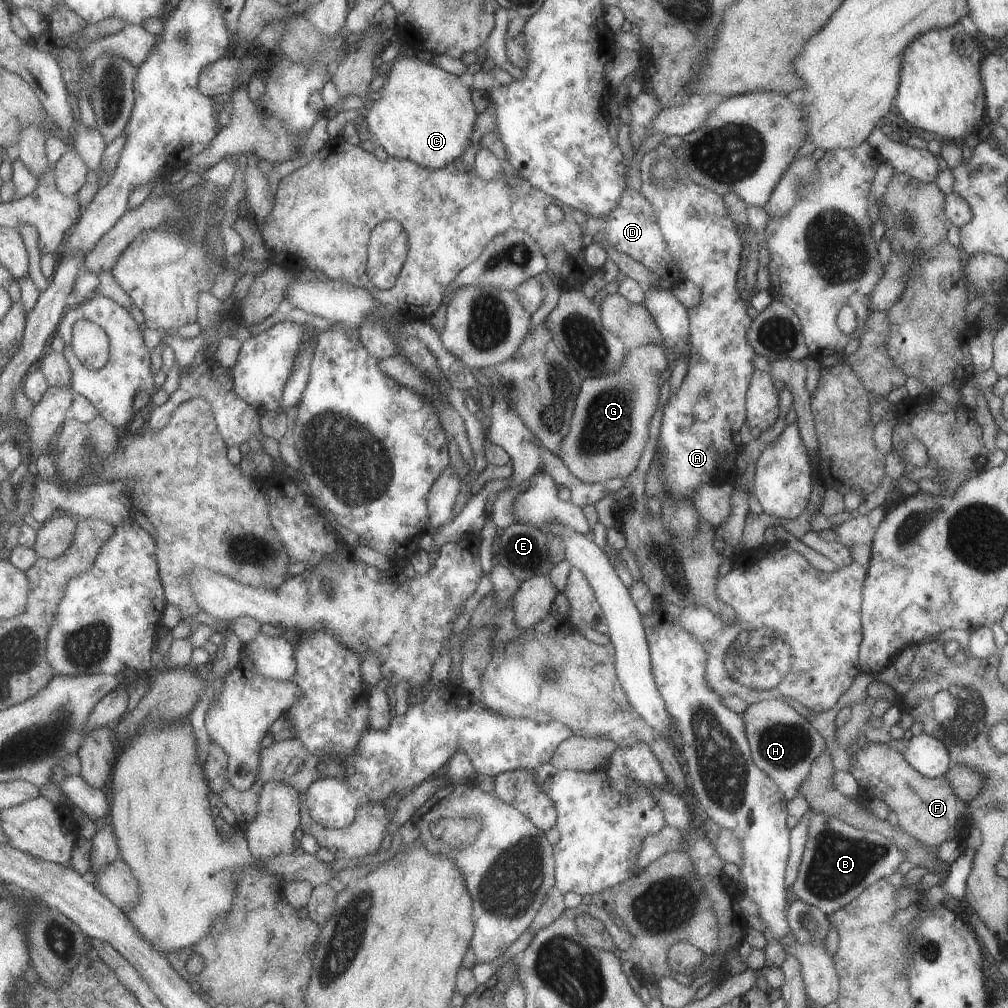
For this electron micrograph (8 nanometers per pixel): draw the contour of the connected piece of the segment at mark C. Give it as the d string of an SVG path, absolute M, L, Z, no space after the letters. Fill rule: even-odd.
M400 42L400 59L393 63L388 83L384 86L379 100L369 103L363 115L368 123L376 143L381 144L387 154L398 159L407 159L421 166L433 169L445 168L466 153L473 140L479 115L471 98L471 88L462 80L460 75L455 75L437 66L426 64L419 60L409 46Z

